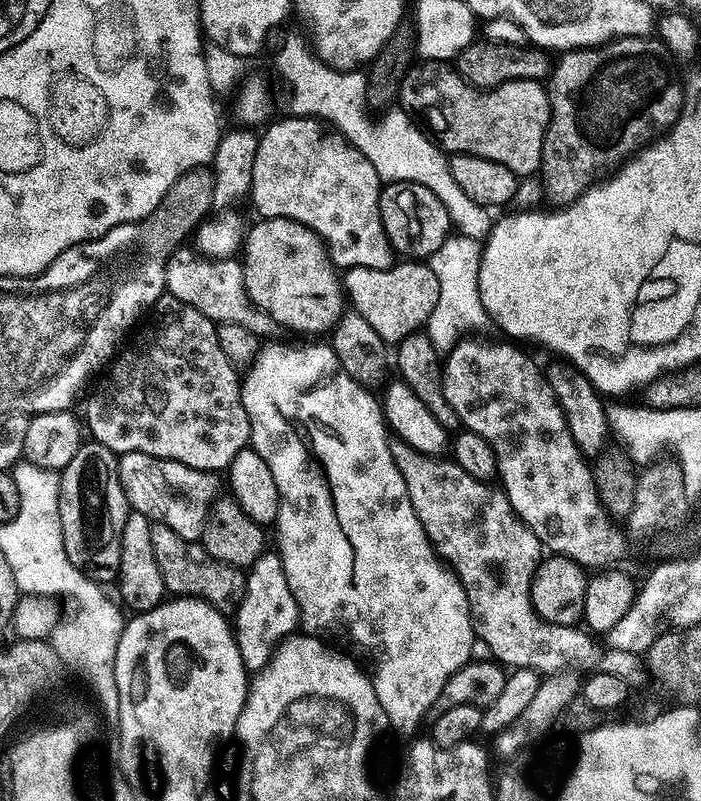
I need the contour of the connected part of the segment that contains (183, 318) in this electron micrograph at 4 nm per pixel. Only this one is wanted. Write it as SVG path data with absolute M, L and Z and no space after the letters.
M165 294L156 301L150 315L152 321L131 337L132 345L128 349L125 347L111 361L107 369L108 381L89 398L87 431L88 428L92 431L93 441L117 454L141 452L182 462L203 472L219 473L227 469L234 454L249 447L252 439L248 415L240 401L241 377L226 354L222 354L222 346L218 346L217 325L206 318L206 314Z

